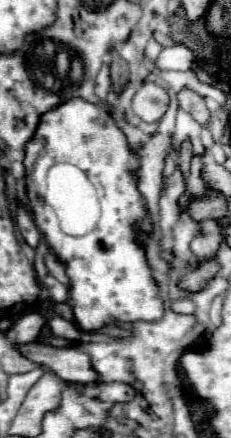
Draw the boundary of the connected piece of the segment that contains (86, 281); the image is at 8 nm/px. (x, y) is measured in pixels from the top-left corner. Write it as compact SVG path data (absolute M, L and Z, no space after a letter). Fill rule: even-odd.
M70 99L70 103L42 115L34 139L26 145L26 185L34 221L56 257L66 265L70 277L68 303L74 309L76 323L84 331L100 329L112 321L156 321L164 313L158 287L144 257L144 247L134 241L136 225L142 231L150 231L152 227L144 199L136 189L136 165L136 155L128 147L126 135L112 123L112 117L82 99ZM56 163L80 167L96 187L100 217L96 227L82 237L66 235L44 199L46 173Z

